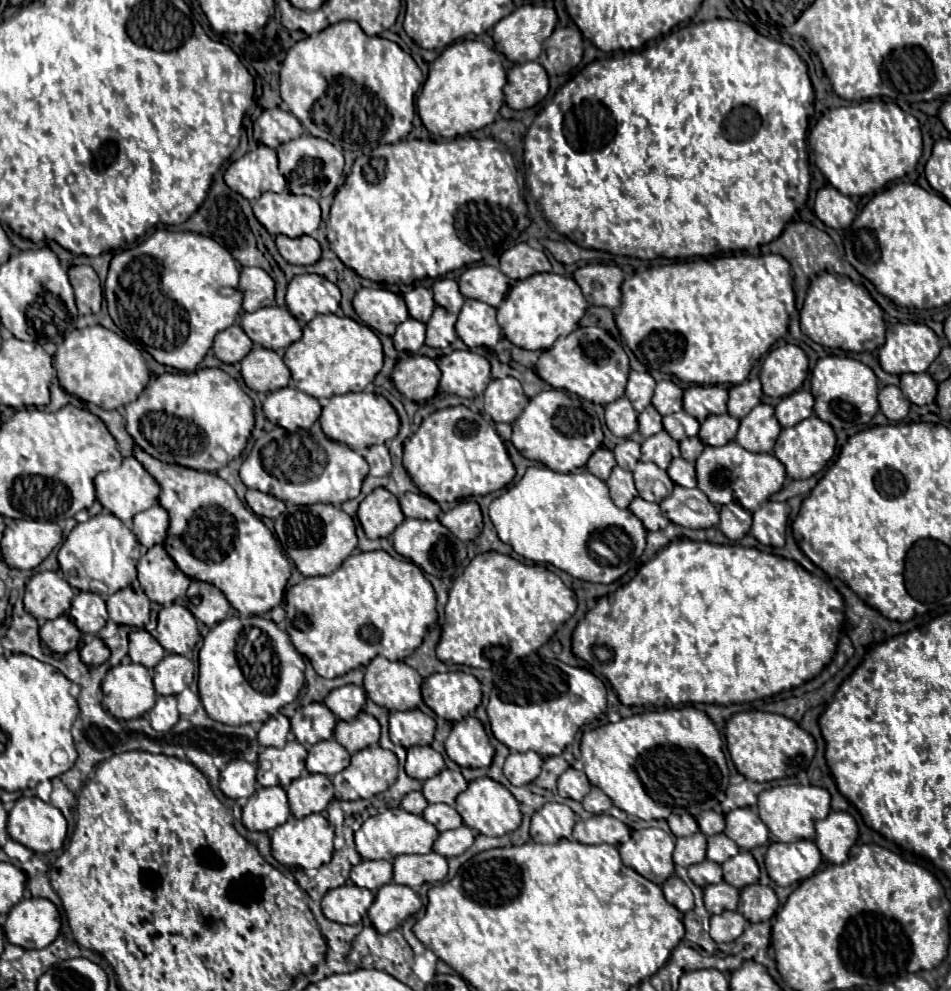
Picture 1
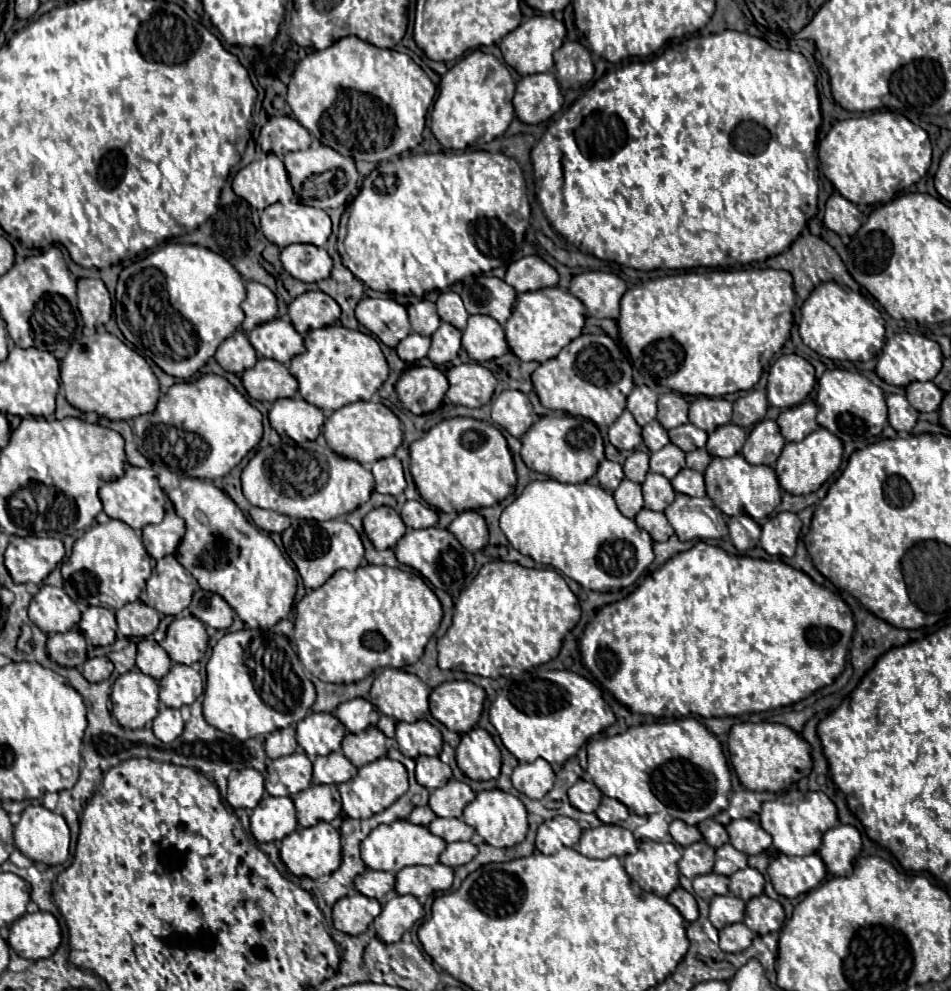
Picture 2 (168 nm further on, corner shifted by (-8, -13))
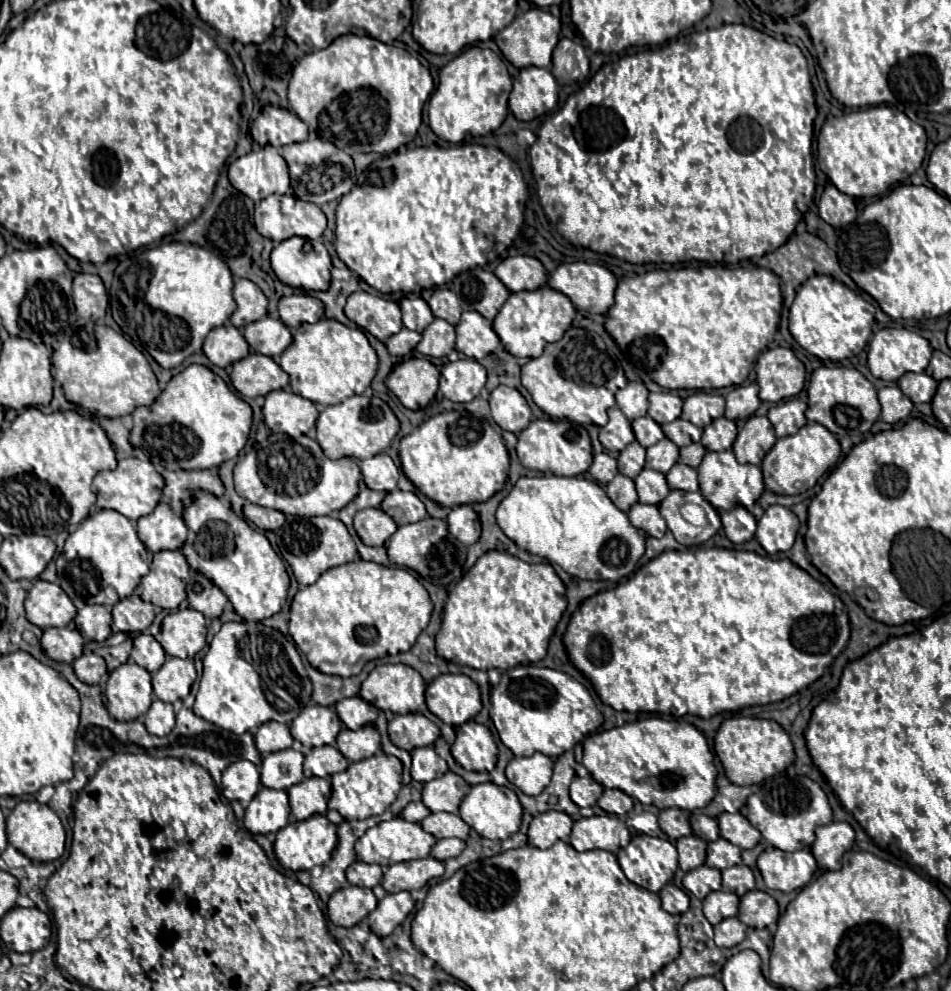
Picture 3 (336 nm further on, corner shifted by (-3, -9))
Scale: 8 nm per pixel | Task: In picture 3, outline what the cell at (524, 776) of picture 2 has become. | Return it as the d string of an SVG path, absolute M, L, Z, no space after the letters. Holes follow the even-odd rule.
M543 753L531 757L515 757L507 765L507 779L525 795L539 795L551 781L553 759Z

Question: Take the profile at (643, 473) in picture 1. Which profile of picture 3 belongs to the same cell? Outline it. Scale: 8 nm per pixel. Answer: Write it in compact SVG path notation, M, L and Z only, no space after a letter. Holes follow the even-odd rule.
M643 469L635 477L635 487L639 493L639 503L647 503L647 505L659 505L669 493L665 475L653 469Z

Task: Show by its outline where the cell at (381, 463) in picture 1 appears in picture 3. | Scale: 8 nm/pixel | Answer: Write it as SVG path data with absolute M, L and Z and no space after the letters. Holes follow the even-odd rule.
M379 453L371 459L361 461L361 473L363 473L363 481L369 489L387 491L387 493L397 489L399 469L387 453Z

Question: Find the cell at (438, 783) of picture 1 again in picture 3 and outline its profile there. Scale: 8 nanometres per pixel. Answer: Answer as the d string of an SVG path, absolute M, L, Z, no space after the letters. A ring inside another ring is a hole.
M447 771L443 777L433 779L425 783L423 787L423 803L433 811L447 811L447 813L459 813L461 799L469 793L469 785L463 777L451 775Z

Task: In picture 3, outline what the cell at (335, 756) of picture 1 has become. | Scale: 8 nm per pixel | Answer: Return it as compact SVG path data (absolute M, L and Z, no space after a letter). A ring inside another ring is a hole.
M331 745L311 749L311 753L305 757L303 763L305 777L331 777L335 773L345 771L347 767L349 761Z

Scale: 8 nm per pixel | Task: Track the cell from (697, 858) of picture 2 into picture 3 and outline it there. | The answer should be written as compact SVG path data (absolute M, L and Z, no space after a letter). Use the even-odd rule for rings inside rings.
M689 835L689 837L681 837L677 841L677 853L679 853L679 867L687 873L691 869L697 869L705 863L705 851L707 851L707 843L701 841L697 835Z

